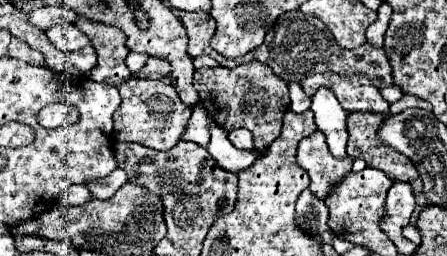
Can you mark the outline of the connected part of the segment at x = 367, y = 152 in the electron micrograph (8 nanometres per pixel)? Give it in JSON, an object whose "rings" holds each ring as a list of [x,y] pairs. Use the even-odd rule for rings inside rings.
{"rings":[[[350,113],[348,115],[348,149],[346,153],[352,159],[364,159],[368,167],[380,169],[386,175],[390,175],[394,181],[414,181],[418,177],[418,171],[414,163],[400,155],[396,149],[384,145],[384,141],[378,137],[380,123],[388,113]]]}

